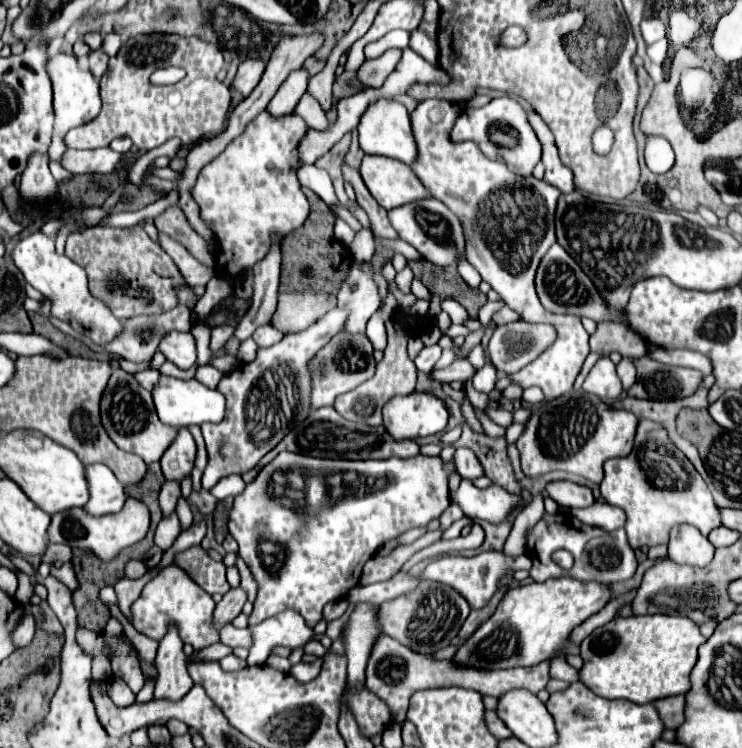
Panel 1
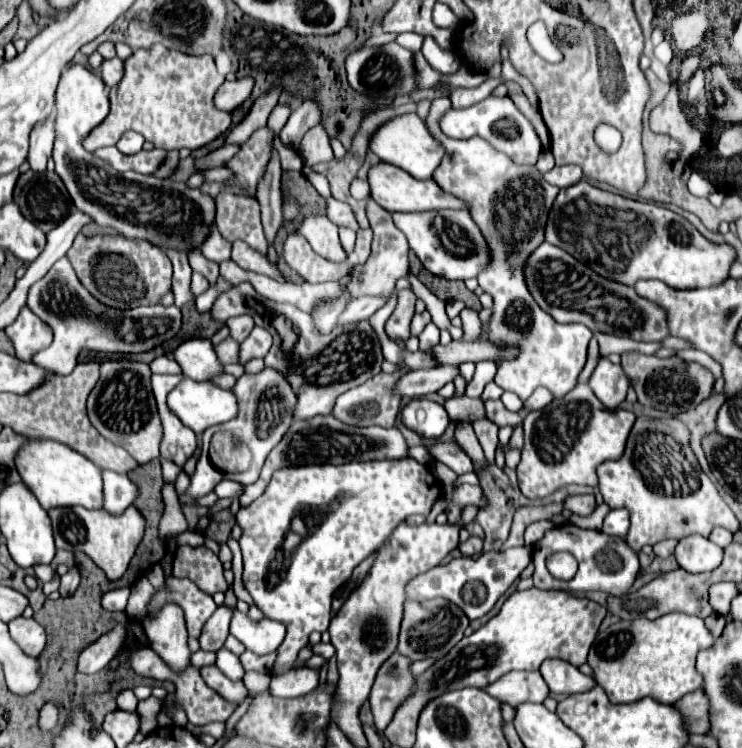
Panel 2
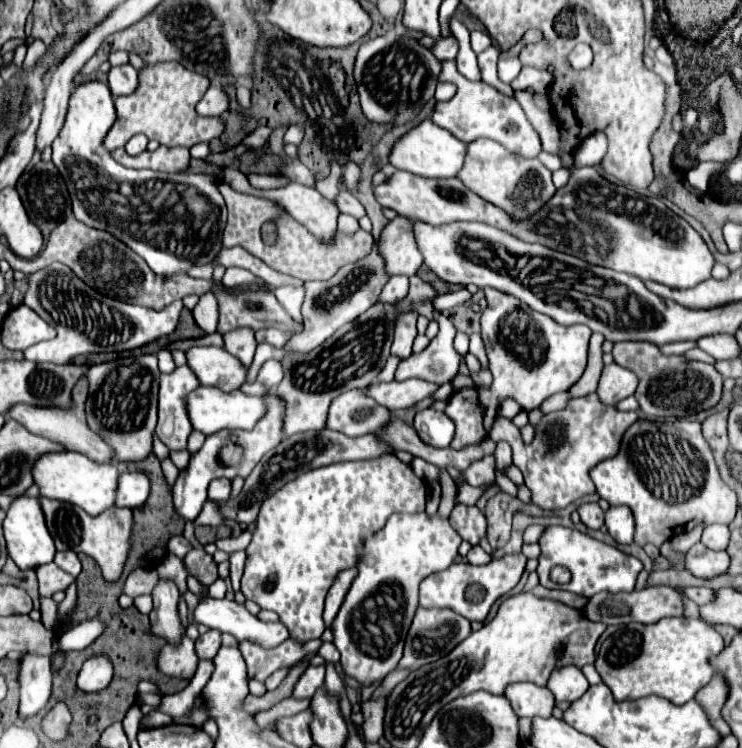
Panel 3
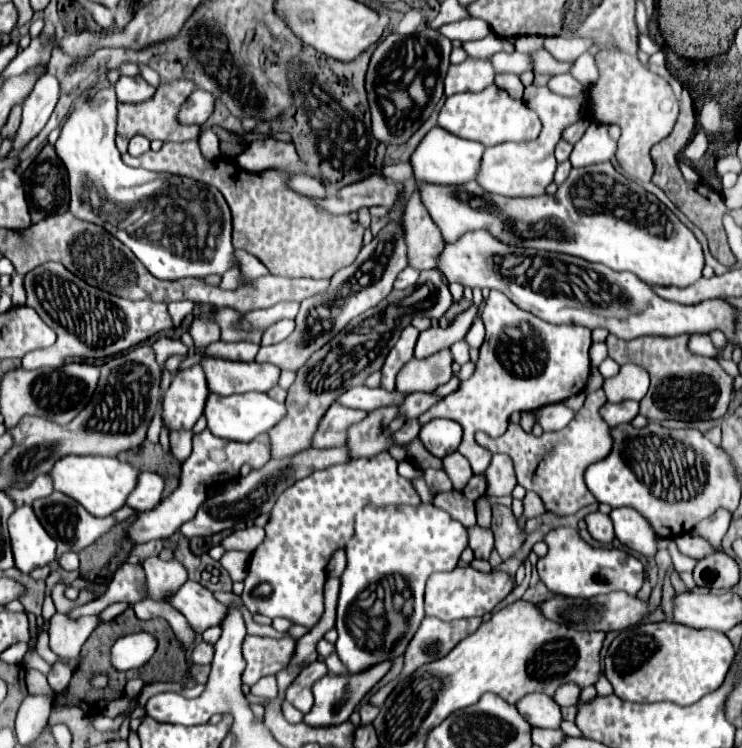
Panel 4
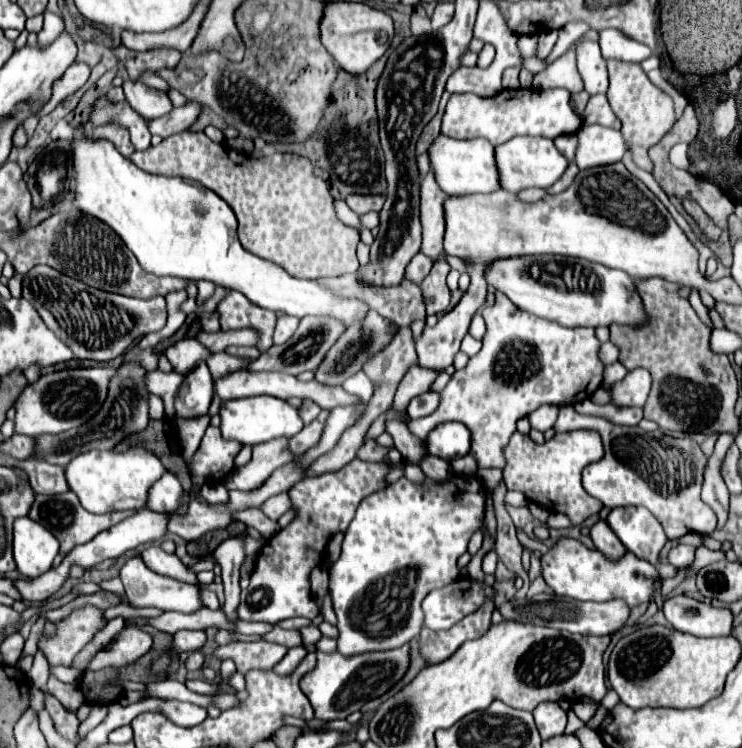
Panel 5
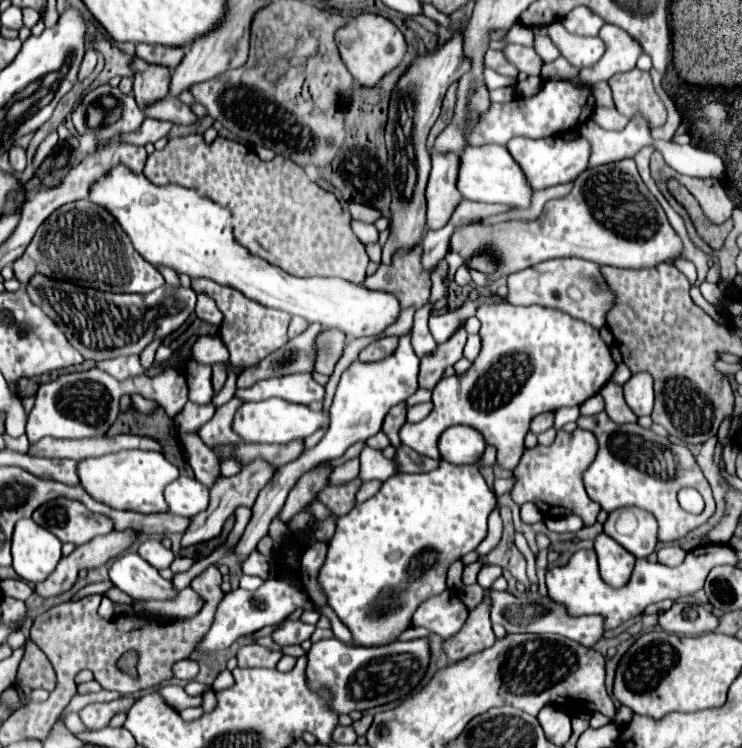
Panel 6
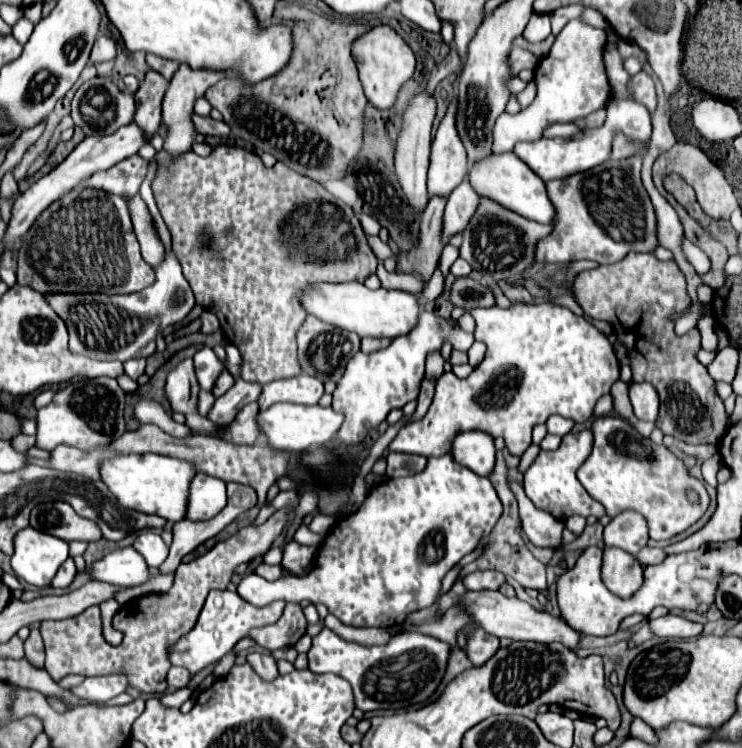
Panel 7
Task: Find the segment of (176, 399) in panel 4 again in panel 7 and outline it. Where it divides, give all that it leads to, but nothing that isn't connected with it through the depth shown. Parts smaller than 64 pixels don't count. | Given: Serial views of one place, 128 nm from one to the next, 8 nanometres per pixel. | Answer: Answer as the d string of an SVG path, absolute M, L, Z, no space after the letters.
M204 346L194 354L194 368L196 368L196 378L202 390L210 390L218 378L218 374L224 370L222 362L216 358L214 350Z

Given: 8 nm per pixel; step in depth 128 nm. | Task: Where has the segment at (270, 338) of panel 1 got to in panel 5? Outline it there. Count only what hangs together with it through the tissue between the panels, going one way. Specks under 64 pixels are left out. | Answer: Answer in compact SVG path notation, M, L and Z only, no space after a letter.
M292 316L278 318L276 328L274 328L274 336L272 336L274 344L284 344L288 340L288 336L294 334L296 326L298 326L298 318L292 318Z

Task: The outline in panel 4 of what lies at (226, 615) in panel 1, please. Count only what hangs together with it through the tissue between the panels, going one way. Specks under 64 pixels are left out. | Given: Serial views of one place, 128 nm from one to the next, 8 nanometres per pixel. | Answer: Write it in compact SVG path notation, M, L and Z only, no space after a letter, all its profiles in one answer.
M210 642L196 644L192 654L190 654L190 660L194 664L210 664L212 658L214 658L214 644L210 644Z

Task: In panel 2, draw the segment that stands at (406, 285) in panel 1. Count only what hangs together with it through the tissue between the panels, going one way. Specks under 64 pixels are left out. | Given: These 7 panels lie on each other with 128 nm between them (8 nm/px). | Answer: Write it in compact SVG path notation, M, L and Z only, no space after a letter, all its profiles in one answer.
M412 290L398 292L396 310L392 312L392 316L386 322L386 332L392 340L396 340L396 338L408 340L410 338L410 320L414 316L414 304L416 304L416 296Z

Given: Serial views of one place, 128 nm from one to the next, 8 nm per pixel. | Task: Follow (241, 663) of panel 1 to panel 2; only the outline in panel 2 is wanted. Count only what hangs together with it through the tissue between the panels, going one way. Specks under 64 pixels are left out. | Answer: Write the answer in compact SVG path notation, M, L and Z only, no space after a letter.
M220 648L220 650L218 650L216 666L218 666L230 680L242 680L242 676L244 676L244 668L242 668L238 656L232 654L232 652L226 650L226 648Z

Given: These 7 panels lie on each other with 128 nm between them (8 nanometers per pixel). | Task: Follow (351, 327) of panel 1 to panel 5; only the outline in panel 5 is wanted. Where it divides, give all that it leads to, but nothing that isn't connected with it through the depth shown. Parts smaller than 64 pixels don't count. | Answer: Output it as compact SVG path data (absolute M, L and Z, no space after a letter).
M428 172L420 183L420 224L422 224L422 248L420 252L424 252L424 256L428 256L432 262L438 262L438 258L444 256L444 260L464 272L464 262L460 258L448 256L442 248L442 240L444 240L444 210L442 210L442 202L444 202L446 194L440 190L440 186L434 180L434 174Z

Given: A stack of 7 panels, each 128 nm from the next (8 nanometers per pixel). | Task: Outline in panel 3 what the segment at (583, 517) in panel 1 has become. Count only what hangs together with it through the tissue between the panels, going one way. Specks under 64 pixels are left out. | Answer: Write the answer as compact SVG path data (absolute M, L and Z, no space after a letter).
M614 506L606 512L606 528L608 534L620 542L620 544L630 544L634 536L634 516L628 506Z

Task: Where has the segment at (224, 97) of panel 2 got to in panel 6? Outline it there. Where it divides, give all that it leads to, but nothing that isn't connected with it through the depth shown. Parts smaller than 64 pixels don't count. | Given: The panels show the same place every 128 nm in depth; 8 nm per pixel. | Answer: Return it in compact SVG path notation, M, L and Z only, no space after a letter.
M146 118L146 120L142 122L142 126L140 126L136 132L124 134L124 136L120 136L120 138L116 138L116 140L128 142L128 144L138 144L138 146L144 146L144 144L148 144L148 142L154 144L156 140L166 138L172 126L174 126L172 122L160 122L160 120Z

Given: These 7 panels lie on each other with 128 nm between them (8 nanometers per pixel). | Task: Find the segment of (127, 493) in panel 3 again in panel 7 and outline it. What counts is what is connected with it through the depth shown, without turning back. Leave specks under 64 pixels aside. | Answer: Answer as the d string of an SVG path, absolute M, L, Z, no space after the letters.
M196 474L188 492L190 520L210 520L226 506L226 482L208 474Z

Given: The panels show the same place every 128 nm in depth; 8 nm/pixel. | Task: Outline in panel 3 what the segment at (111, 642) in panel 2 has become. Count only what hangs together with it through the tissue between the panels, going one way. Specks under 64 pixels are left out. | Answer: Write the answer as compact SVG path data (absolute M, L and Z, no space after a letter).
M92 656L84 662L77 686L84 692L96 692L106 688L113 677L113 666L106 656Z

